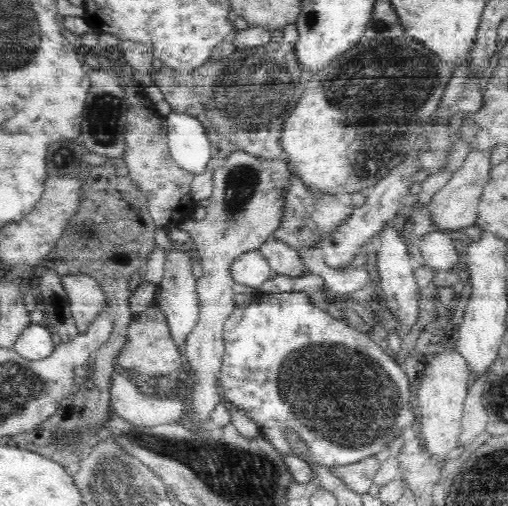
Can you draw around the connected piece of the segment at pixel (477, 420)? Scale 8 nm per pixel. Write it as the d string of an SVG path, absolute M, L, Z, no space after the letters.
M487 368L479 379L469 386L466 401L460 424L459 444L456 446L467 446L471 444L477 436L485 434L485 426L487 426L487 412L483 408L484 404L482 396L484 395L485 382L489 378L491 370Z

